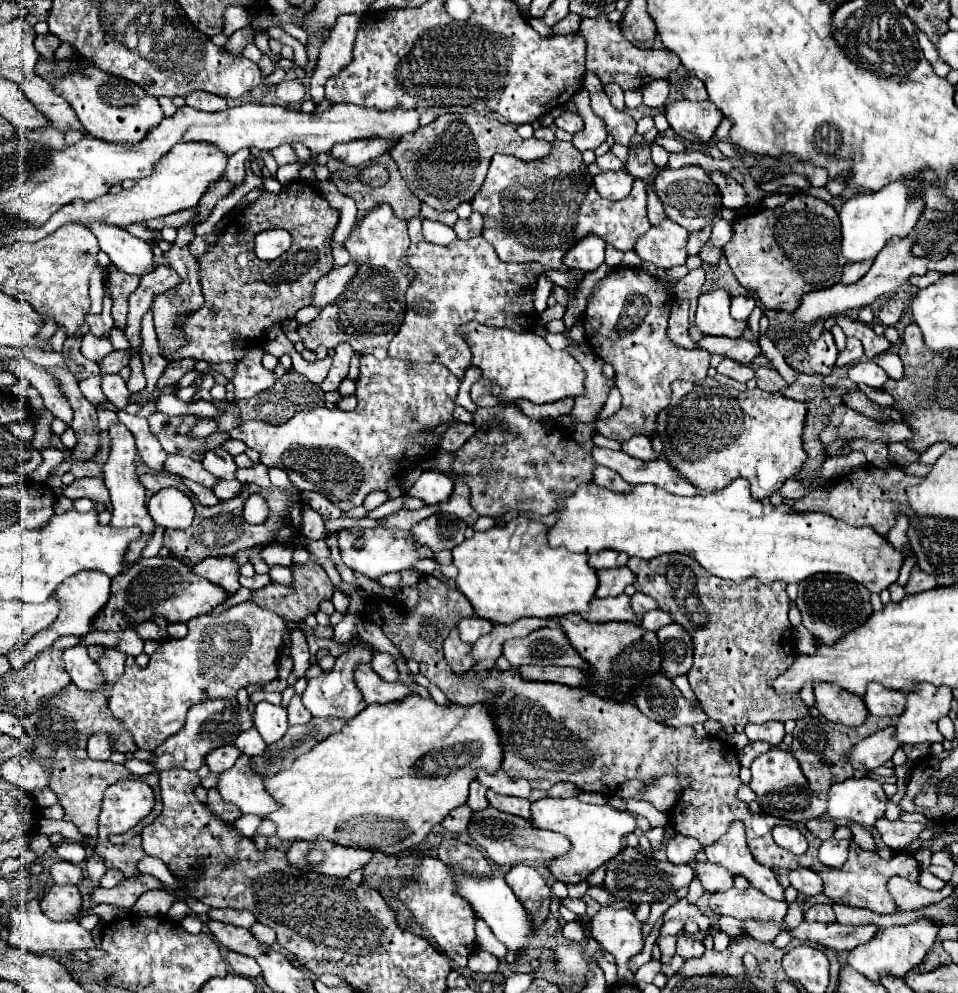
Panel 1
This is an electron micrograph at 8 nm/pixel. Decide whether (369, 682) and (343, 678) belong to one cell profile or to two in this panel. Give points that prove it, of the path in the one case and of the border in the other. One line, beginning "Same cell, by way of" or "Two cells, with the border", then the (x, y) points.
Two cells, with the border (368, 704), (365, 701), (363, 694), (359, 691), (359, 688), (355, 685), (352, 670), (354, 670), (354, 666), (356, 665), (371, 664)

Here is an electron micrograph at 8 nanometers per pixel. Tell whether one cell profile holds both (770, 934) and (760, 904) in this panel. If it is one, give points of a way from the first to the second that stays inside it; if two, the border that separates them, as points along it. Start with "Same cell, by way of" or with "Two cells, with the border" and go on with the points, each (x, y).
Two cells, with the border (745, 922), (748, 920), (764, 921), (765, 923), (767, 921), (774, 921), (776, 922), (776, 924), (782, 924)

